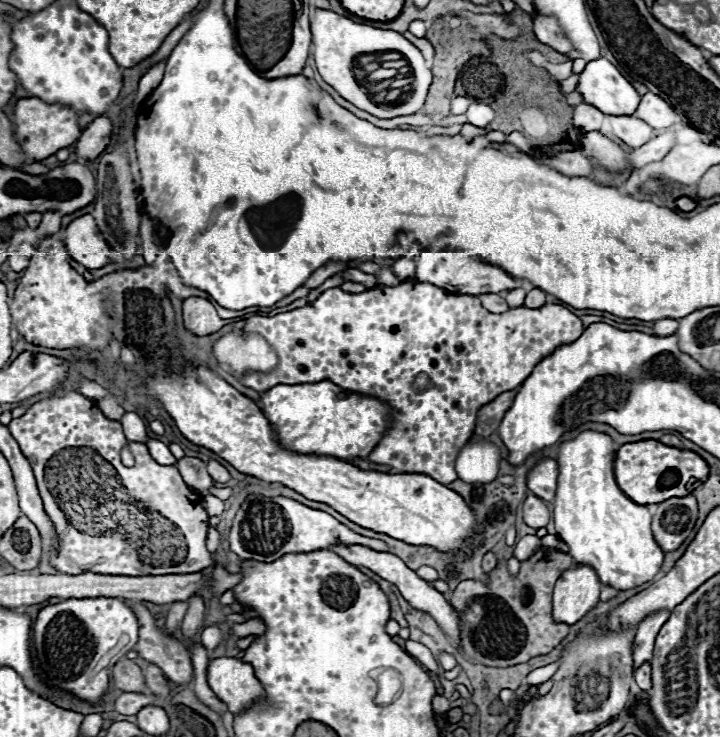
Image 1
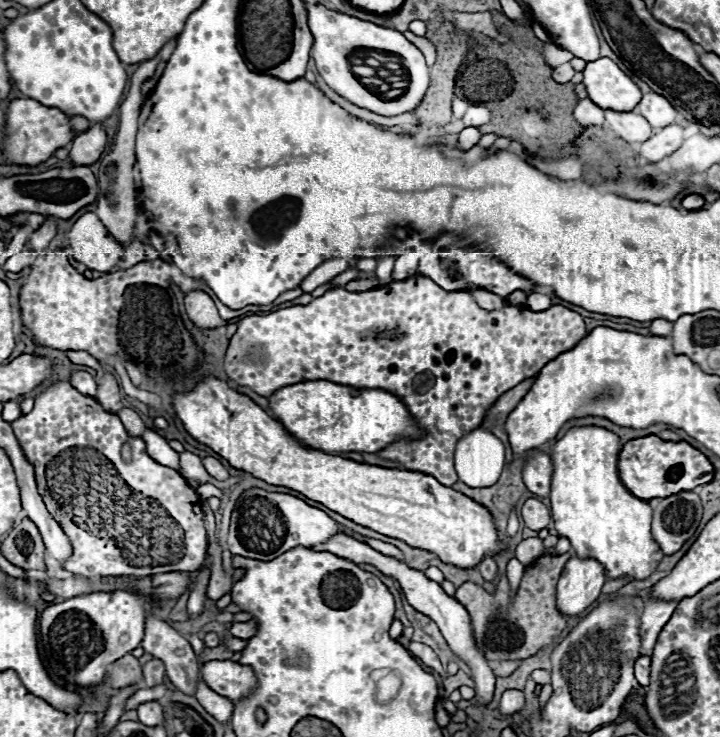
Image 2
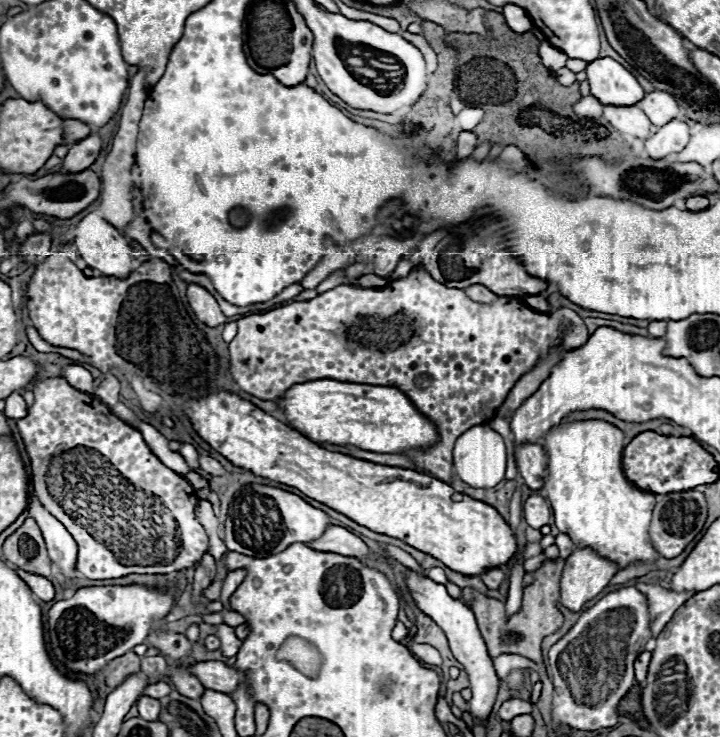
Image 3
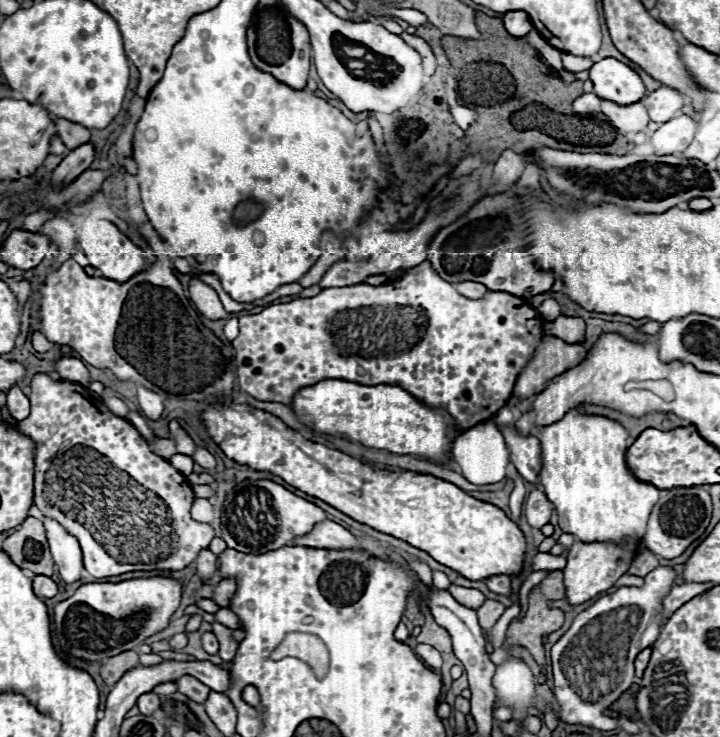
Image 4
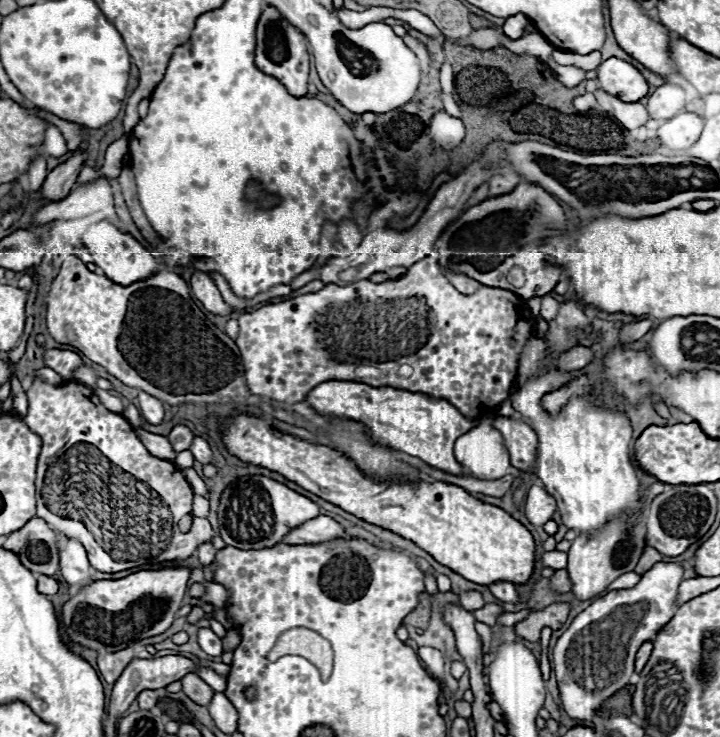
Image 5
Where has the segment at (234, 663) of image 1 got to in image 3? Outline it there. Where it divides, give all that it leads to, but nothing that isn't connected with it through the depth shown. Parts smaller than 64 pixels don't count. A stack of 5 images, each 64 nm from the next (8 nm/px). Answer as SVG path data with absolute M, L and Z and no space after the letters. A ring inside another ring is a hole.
M216 660L196 662L190 666L190 672L204 684L204 688L224 692L224 694L230 694L232 690L236 690L240 680L244 680L244 676L240 676L240 672L226 666L224 662L216 662Z

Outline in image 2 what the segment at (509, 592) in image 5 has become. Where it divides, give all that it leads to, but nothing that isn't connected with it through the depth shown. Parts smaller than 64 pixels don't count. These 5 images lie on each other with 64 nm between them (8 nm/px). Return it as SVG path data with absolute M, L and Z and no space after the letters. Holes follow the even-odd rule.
M486 558L486 560L478 566L478 570L480 570L480 574L482 574L482 578L484 578L486 582L496 582L496 578L498 578L498 568L496 568L496 562L494 562L492 558Z

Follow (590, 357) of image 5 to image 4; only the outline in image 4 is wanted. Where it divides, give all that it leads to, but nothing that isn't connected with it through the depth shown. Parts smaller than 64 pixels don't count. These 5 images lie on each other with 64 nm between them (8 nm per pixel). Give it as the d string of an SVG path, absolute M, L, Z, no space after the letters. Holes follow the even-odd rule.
M546 336L538 344L538 352L528 360L522 370L522 378L518 376L512 396L514 398L528 398L542 388L554 376L578 366L586 358L586 348L582 344L566 344L560 338Z

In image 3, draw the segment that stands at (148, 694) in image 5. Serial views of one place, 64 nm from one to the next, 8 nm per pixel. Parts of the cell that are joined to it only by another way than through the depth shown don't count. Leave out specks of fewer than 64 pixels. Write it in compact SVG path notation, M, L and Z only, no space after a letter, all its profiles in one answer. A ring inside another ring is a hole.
M142 696L142 698L138 698L136 706L138 706L138 712L140 712L140 718L144 718L144 720L156 720L158 718L160 702L156 698Z

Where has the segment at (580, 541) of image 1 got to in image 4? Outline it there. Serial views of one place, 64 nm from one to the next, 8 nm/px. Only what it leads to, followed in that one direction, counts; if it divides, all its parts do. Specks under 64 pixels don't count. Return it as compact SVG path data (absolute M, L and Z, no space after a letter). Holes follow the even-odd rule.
M572 408L558 422L540 426L538 434L542 448L540 484L556 506L560 528L582 542L620 542L628 536L640 536L638 552L642 552L646 520L660 490L638 480L628 468L628 430L606 416L582 414Z

